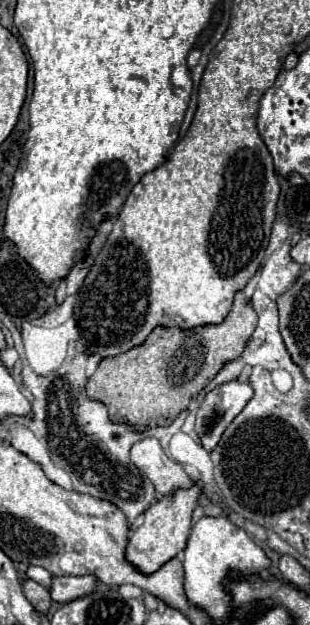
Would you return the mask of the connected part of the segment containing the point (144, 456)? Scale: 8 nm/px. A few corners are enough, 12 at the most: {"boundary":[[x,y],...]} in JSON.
{"boundary":[[156,438],[130,448],[130,460],[160,496],[190,488],[182,466],[170,460]]}

